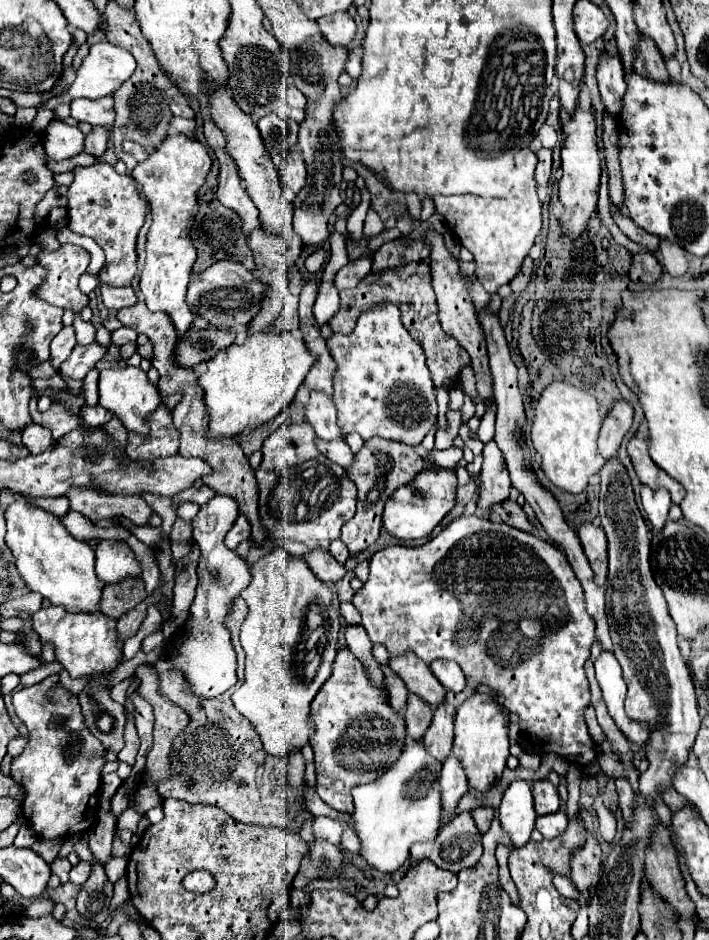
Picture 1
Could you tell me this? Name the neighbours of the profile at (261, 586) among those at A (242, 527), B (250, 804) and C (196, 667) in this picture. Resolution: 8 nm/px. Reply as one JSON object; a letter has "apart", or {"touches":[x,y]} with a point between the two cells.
{"A":"apart","B":{"touches":[256,732]},"C":{"touches":[249,581]}}

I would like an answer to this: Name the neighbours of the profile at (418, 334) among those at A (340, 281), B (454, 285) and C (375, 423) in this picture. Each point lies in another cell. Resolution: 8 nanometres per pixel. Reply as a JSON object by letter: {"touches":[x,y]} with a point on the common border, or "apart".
{"A":{"touches":[356,286]},"B":{"touches":[440,322]},"C":{"touches":[406,331]}}

